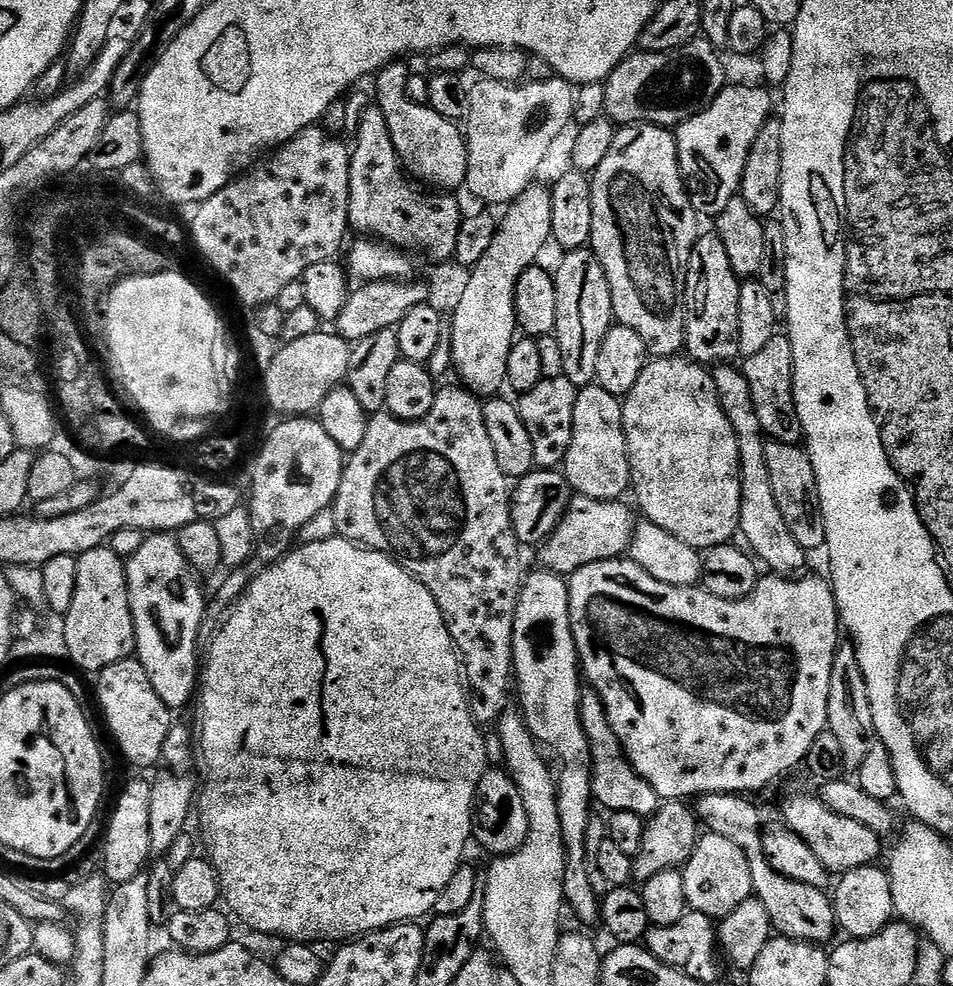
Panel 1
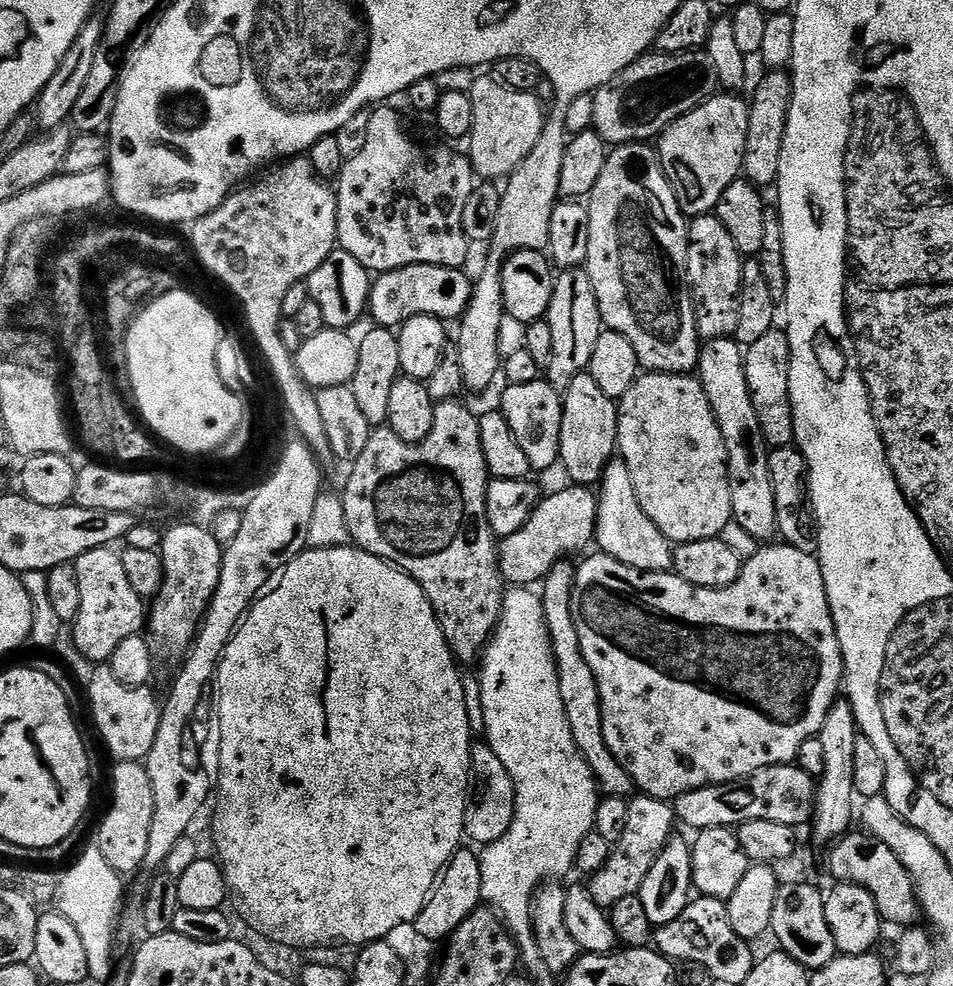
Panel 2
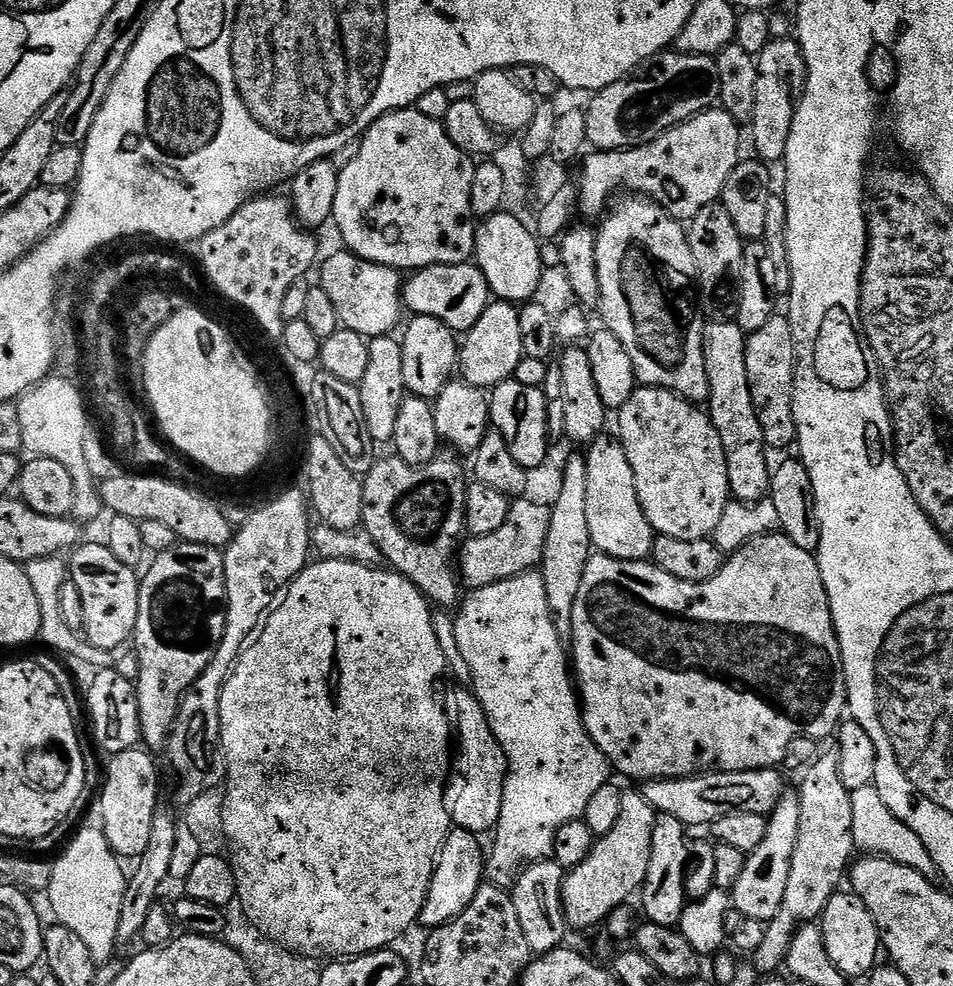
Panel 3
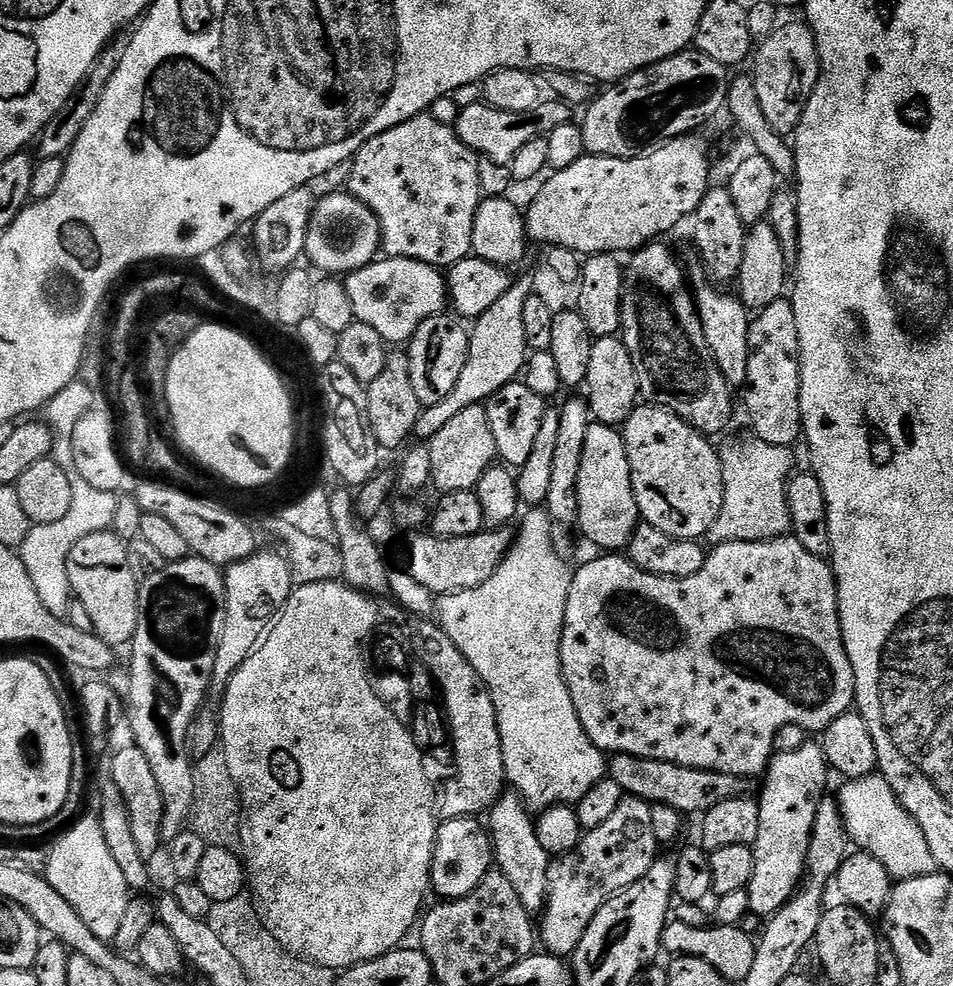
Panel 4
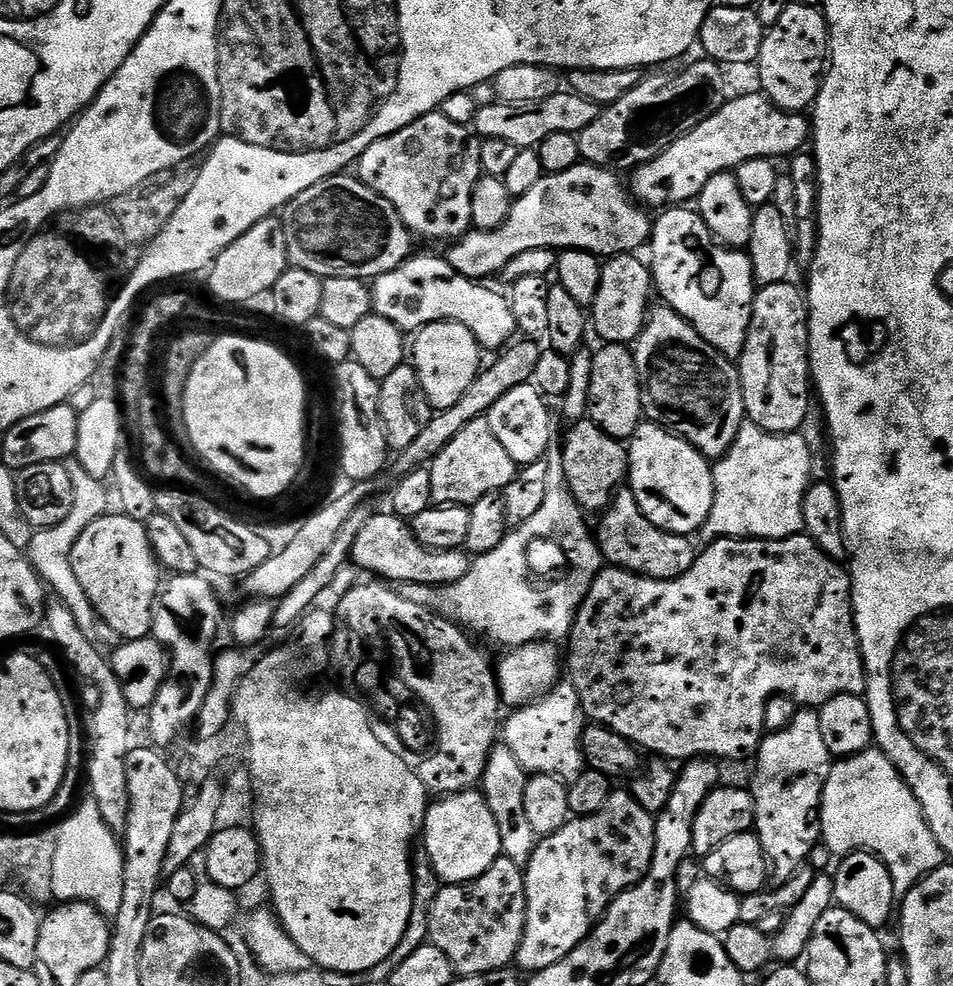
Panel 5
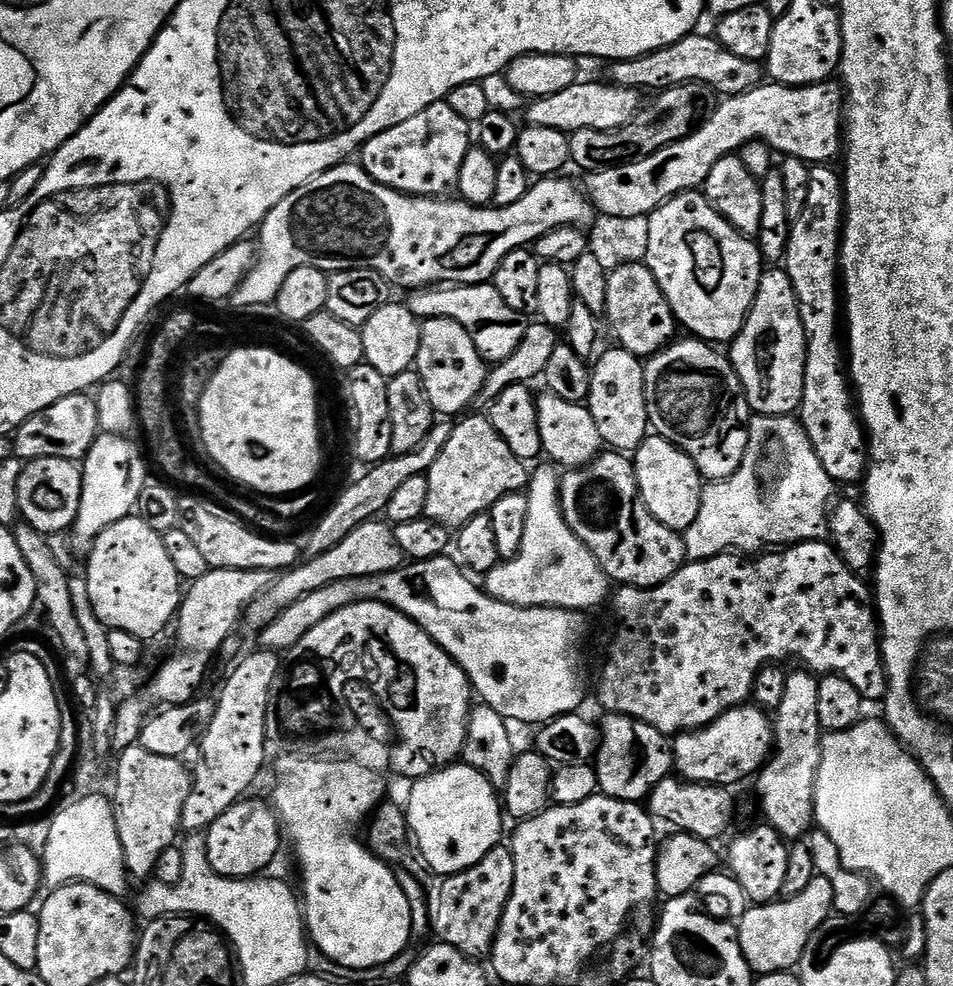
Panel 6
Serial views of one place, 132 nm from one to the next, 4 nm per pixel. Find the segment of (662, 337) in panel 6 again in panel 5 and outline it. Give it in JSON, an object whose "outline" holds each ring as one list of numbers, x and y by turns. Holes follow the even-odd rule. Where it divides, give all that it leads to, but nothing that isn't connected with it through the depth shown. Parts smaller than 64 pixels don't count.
{"outline":[[632,254,605,259,601,270,601,284,590,307,590,324,604,344,631,345,642,334,654,300,651,267,638,262]]}

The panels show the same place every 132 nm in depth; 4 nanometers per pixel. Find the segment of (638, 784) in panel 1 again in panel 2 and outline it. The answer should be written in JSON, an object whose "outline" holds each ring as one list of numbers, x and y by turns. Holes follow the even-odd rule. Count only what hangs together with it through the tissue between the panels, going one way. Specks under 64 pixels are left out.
{"outline":[[561,558,552,567,550,574,544,576,542,581,544,592,539,593,546,618,546,630,550,634,552,653,556,659,558,691,562,693,562,706,566,706,566,722,570,722,575,745,595,774,601,793,626,798,635,791,636,787,625,768,614,758,614,754,610,753,605,734,602,732,602,694,598,690,598,678,594,678,594,670,590,670,590,662,586,662,586,654,582,654,582,641,578,638,578,626,574,622,572,599,577,565,572,563,571,559]]}

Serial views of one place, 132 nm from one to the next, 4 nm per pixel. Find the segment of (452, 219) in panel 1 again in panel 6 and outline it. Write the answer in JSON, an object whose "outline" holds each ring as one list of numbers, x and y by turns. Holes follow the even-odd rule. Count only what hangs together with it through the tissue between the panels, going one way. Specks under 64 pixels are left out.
{"outline":[[446,102,431,104,422,114,414,114,398,126,386,130,377,136,371,136,358,153,359,163,379,184,393,188,395,192,404,192,407,196,427,196,429,198,448,198,456,192,458,176,462,174,462,162,466,162,468,149,473,147,474,132,469,124]]}

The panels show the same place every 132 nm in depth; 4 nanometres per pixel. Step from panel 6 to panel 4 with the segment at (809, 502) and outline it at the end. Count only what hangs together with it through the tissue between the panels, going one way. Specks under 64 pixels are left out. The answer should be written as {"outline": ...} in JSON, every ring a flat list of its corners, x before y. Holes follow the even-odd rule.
{"outline":[[755,438,747,439,736,440,733,444,719,449,724,497,722,498,722,510,714,526,710,526,706,537,709,545,727,544,729,540,775,540,777,536,785,535,792,527,790,510,786,502,786,490,788,478,794,472,791,456,793,453,782,446,770,446,770,442,762,442]]}

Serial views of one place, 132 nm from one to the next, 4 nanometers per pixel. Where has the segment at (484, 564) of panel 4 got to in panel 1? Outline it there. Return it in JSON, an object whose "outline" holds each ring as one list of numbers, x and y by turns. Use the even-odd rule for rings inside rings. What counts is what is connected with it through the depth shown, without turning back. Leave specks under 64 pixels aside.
{"outline":[[573,495,562,522,558,522,547,540,539,545,543,571,556,572,568,578,572,573,582,570,582,566,621,559,632,547,632,531,637,525,637,521,632,520,633,509,629,508,620,500,595,500]]}

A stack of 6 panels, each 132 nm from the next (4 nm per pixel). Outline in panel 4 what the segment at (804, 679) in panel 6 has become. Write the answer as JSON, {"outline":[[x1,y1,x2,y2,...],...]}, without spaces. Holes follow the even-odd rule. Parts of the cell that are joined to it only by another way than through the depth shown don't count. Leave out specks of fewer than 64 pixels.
{"outline":[[805,742,798,750,776,752,769,760,768,771,762,777,764,789,758,793,758,838,752,848,754,872,747,887,748,911,752,916,773,916,800,887,808,862,816,806,825,795,828,776,830,769,819,743]]}

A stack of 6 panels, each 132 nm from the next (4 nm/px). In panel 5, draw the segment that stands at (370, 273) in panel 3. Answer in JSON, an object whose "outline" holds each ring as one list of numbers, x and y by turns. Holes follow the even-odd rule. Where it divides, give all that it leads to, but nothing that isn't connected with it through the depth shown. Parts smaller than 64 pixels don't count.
{"outline":[[413,255,394,270,371,281,372,311,400,327,405,334,415,334,427,324,449,320,458,322,474,334,481,349,505,347,517,335,514,314,510,314,508,297,503,291,487,288,487,283,477,282,458,274,443,255]]}

